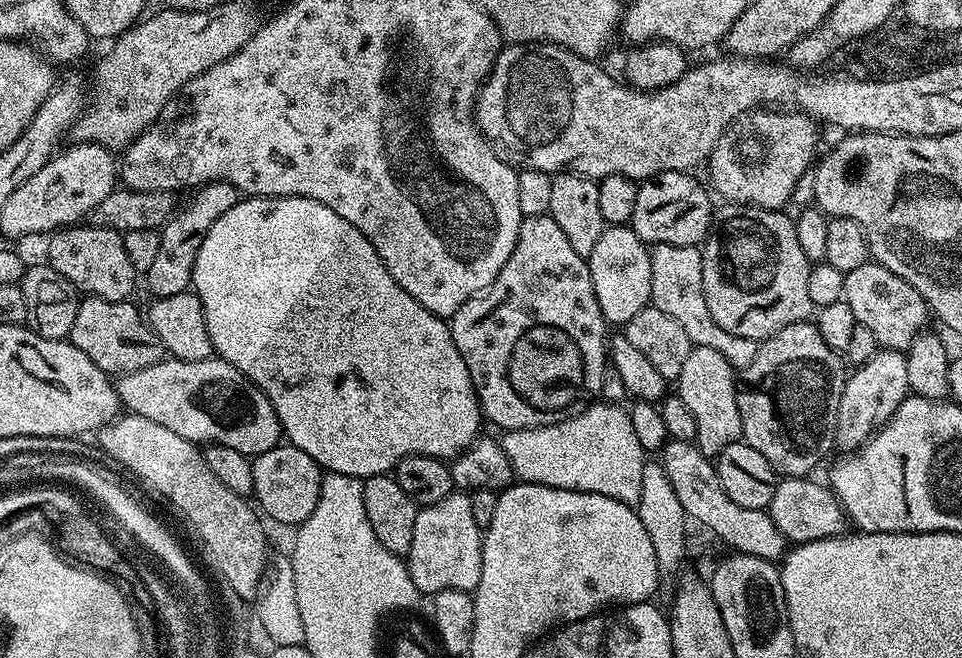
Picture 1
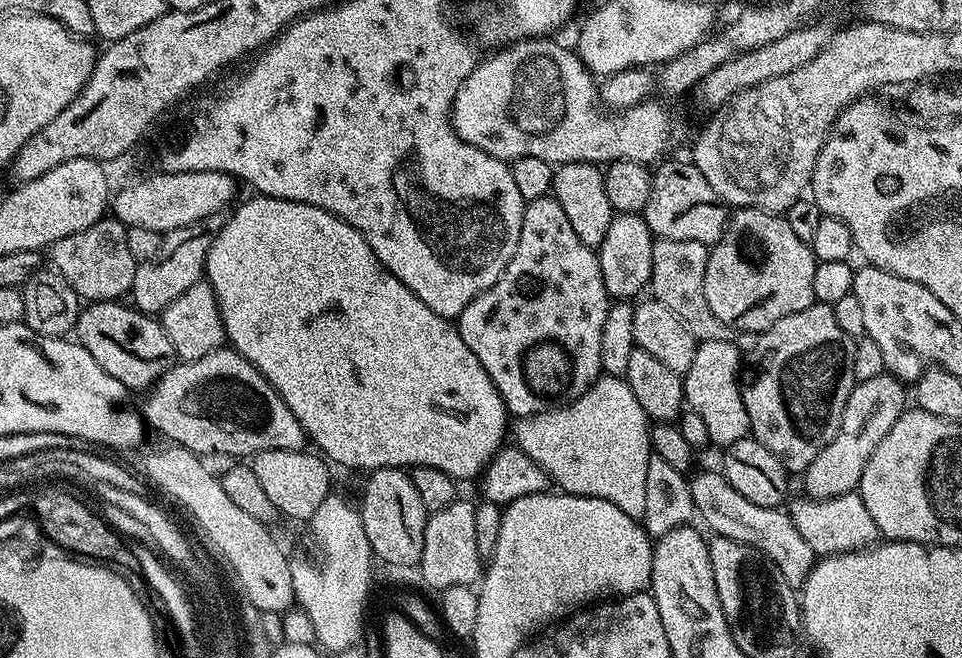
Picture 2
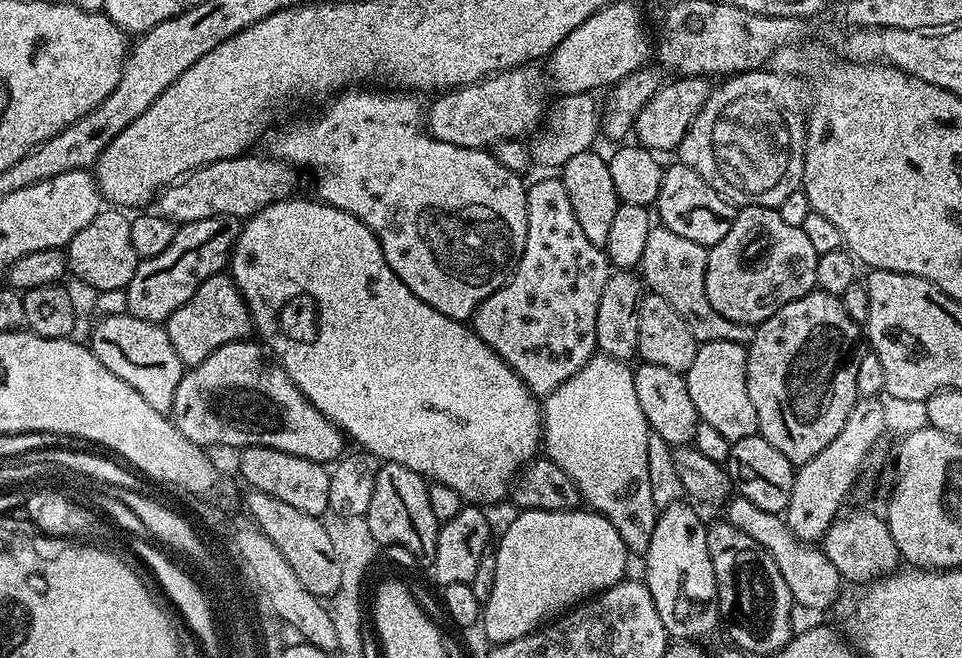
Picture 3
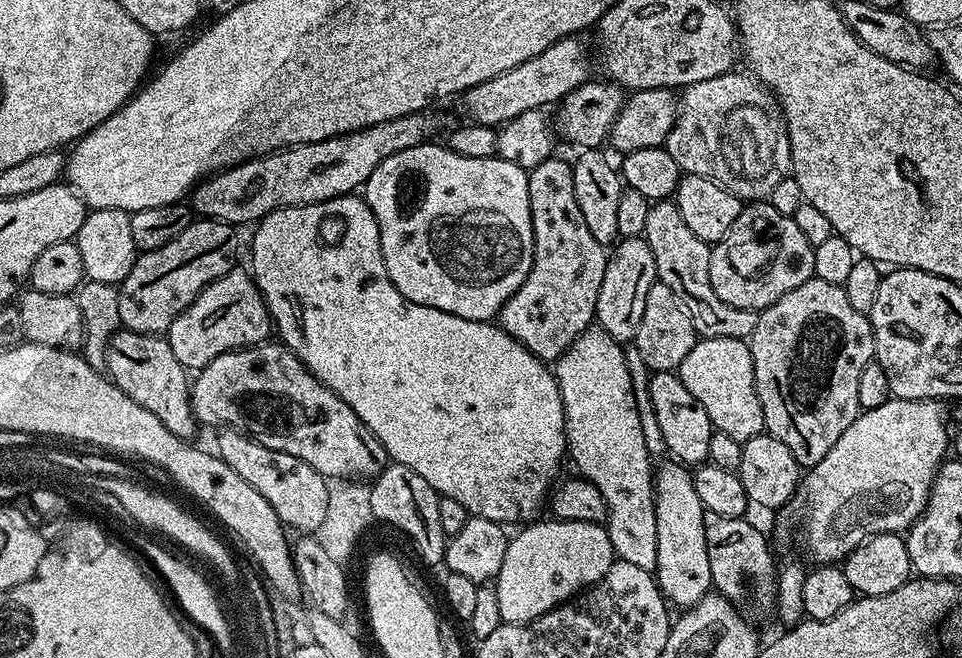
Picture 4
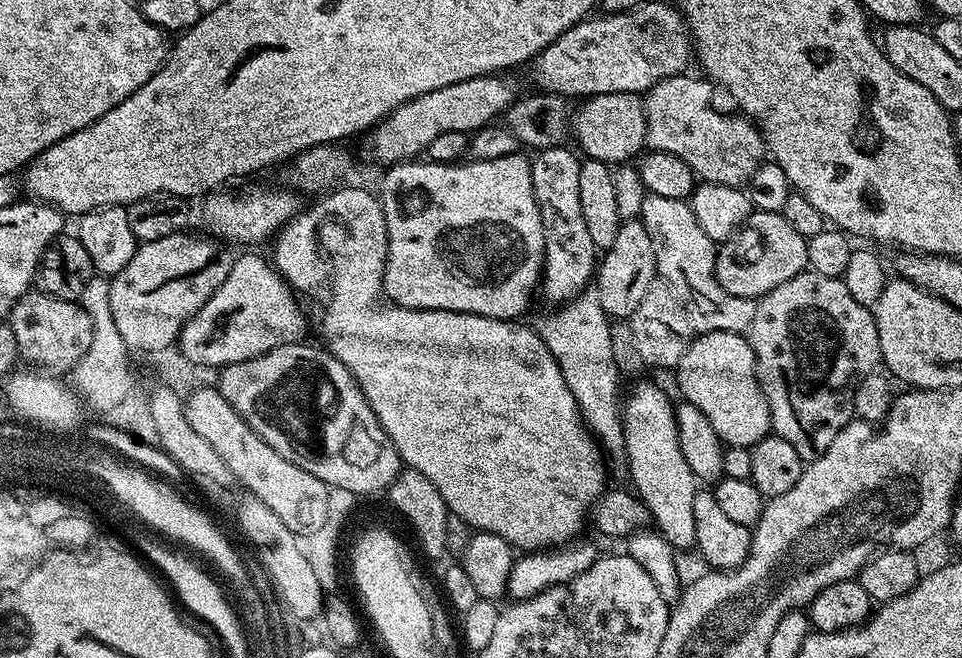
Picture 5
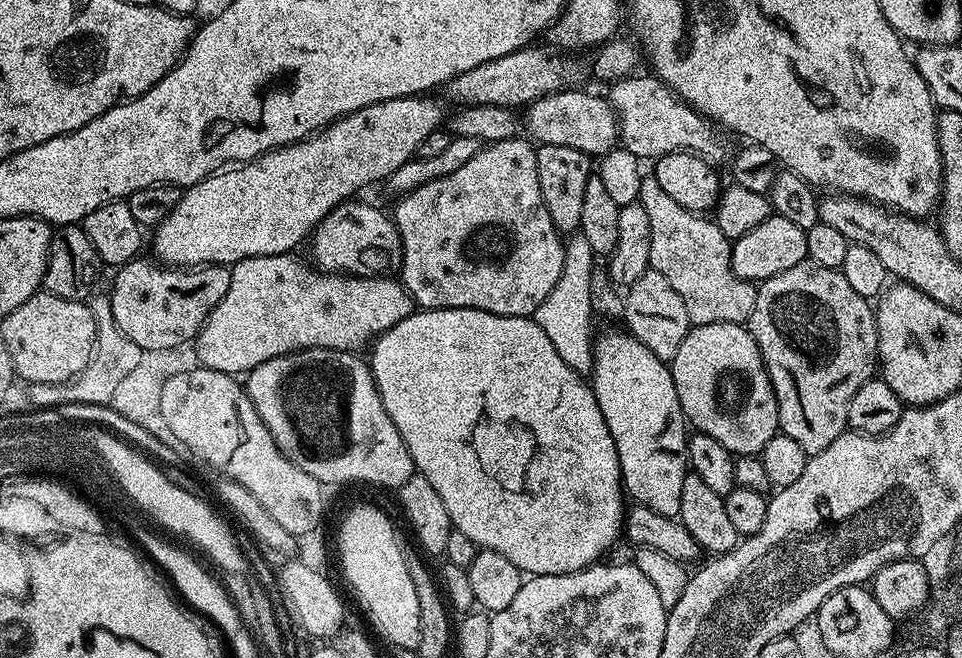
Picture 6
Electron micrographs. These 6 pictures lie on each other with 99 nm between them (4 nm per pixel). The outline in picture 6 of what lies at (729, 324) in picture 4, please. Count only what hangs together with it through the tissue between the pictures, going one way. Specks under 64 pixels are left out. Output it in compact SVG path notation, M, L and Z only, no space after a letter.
M645 174L640 187L638 203L650 217L650 267L658 270L674 290L686 302L686 314L693 325L698 324L744 324L754 310L754 298L757 285L750 280L736 276L732 269L732 241L718 230L715 219L707 215L686 210L686 206L678 206L662 186L658 186L655 175Z

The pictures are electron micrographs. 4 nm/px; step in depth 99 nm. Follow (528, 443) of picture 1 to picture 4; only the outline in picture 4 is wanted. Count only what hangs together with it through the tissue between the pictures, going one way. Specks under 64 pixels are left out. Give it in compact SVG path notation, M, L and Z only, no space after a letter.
M599 326L588 327L555 361L554 375L560 383L562 394L566 452L570 460L576 463L576 468L580 471L577 473L598 486L602 492L612 551L619 559L652 572L658 562L654 460L646 450L646 438L642 438L642 422L638 422L636 399L630 386L630 370L626 366L621 341L610 338L610 334L606 334L606 330Z

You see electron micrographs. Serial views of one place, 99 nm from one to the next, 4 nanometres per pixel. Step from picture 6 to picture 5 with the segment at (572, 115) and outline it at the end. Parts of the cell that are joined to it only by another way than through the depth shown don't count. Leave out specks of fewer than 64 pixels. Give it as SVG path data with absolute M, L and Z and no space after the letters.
M623 92L622 94L598 94L587 97L580 109L575 109L570 120L570 132L576 135L580 143L579 151L587 159L600 160L609 166L620 166L631 156L639 157L645 147L646 114L644 101L637 93Z

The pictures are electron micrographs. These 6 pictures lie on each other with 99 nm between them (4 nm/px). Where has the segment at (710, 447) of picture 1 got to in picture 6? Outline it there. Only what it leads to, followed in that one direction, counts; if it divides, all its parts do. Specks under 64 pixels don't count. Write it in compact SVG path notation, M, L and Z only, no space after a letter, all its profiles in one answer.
M698 324L689 327L670 367L682 414L696 432L710 434L710 438L722 442L722 446L726 446L726 450L736 456L757 455L764 449L766 442L770 442L770 438L778 435L780 419L776 395L762 354L758 350L758 342L754 342L751 332L744 324Z

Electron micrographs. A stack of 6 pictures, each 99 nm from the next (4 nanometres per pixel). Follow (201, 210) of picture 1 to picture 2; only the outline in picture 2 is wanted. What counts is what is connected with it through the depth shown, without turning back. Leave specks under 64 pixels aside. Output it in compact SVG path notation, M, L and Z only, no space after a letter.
M227 211L210 214L210 218L202 218L190 226L182 226L178 230L167 233L161 239L158 254L154 254L154 258L137 263L130 300L139 312L163 313L164 308L170 306L170 302L174 302L174 298L186 294L186 290L190 290L190 286L201 283L202 277L205 275L204 263L210 246L214 242L214 238L218 238L228 217Z

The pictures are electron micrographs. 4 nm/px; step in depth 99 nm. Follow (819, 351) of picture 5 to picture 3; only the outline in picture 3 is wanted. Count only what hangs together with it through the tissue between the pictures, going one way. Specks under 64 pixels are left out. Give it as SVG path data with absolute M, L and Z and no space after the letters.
M819 290L810 291L802 298L794 298L794 302L786 302L786 306L782 306L782 310L770 314L770 318L763 320L756 328L751 344L747 345L746 390L750 394L750 402L754 402L754 414L758 414L759 435L763 436L766 442L770 442L770 446L774 446L774 450L786 454L786 458L793 466L810 462L810 458L814 458L814 454L826 450L826 446L830 446L830 442L834 442L834 438L838 438L838 430L842 430L842 426L846 426L846 418L850 418L850 410L854 410L858 399L856 394L858 390L858 362L862 355L860 340L862 344L861 325L848 317L844 309L843 299Z

